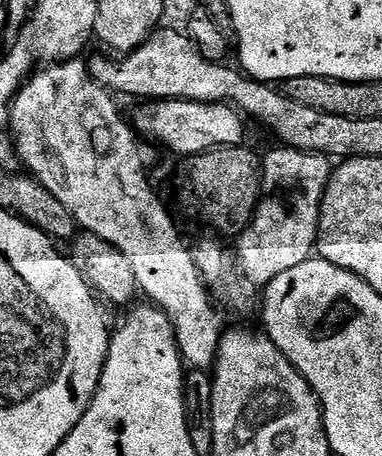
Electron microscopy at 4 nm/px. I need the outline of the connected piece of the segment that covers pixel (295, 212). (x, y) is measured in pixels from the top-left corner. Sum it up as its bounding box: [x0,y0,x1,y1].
[236,147,332,286]

